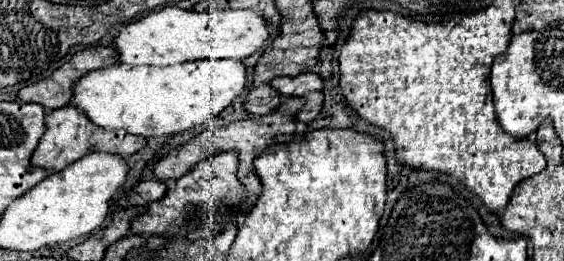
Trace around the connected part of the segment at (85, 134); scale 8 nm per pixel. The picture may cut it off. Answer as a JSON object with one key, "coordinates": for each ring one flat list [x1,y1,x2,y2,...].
{"coordinates":[[73,104,63,106,59,110,51,110,47,116,47,130,43,134,43,138,39,140,31,162,35,166,47,168,47,170,63,170,65,166,73,164,75,160,83,158,89,152,111,152,111,154,119,154,119,156,131,156,135,152,139,152,147,140,143,136,135,136,123,130,103,130,101,126,93,124,79,108,75,108]]}

